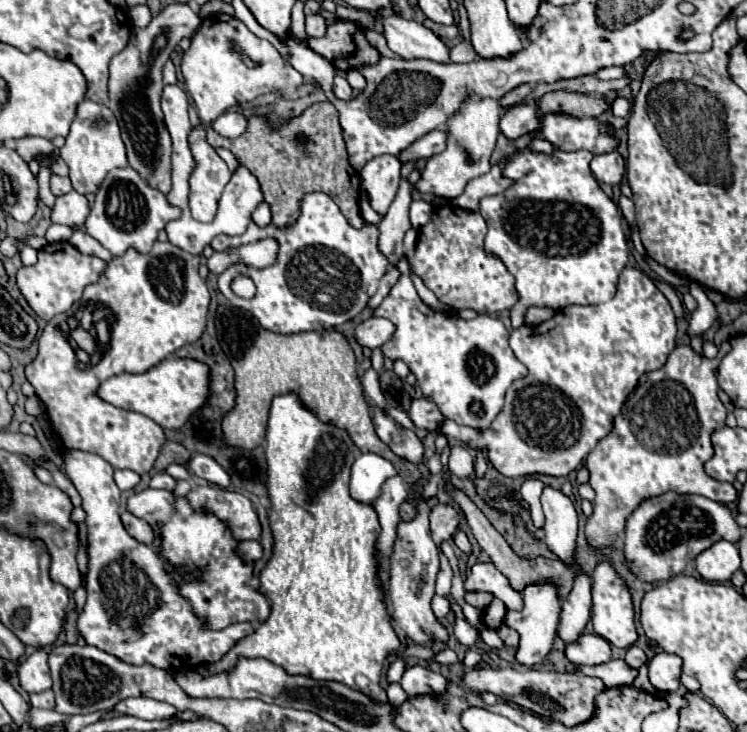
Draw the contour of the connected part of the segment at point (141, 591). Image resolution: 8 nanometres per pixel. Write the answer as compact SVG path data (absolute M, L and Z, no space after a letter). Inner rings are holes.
M69 450L65 454L65 470L81 494L83 510L87 512L87 602L79 614L77 628L89 646L133 666L151 664L169 670L173 658L187 666L213 664L255 630L249 622L231 624L223 630L205 630L199 626L199 620L187 600L177 594L175 582L165 572L155 550L125 532L119 520L121 490L113 480L113 466L109 462L97 454Z

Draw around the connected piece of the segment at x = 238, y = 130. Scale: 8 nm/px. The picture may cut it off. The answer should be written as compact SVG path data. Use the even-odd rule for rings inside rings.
M225 112L213 122L213 130L223 138L237 138L245 132L247 118L241 112Z

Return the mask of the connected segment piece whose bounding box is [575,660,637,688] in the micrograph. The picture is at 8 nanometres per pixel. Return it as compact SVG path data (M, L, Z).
M609 660L609 662L599 664L599 666L575 666L575 668L577 668L577 672L583 672L585 676L601 678L607 688L633 684L633 680L637 676L637 670L629 668L625 664L625 660Z

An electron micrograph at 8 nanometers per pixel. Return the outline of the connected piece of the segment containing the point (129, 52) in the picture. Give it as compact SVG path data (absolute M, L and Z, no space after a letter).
M169 4L159 16L155 16L151 20L151 24L147 28L133 28L133 34L131 34L127 48L123 52L119 52L111 60L111 66L109 66L109 104L107 106L113 110L113 114L119 120L121 136L123 136L123 142L127 146L129 166L135 168L153 188L157 188L165 194L171 190L171 138L169 138L169 132L165 128L163 112L159 106L161 90L163 90L161 68L169 60L175 46L183 38L191 38L199 26L201 26L201 16L197 16L197 10L193 10L189 4Z

